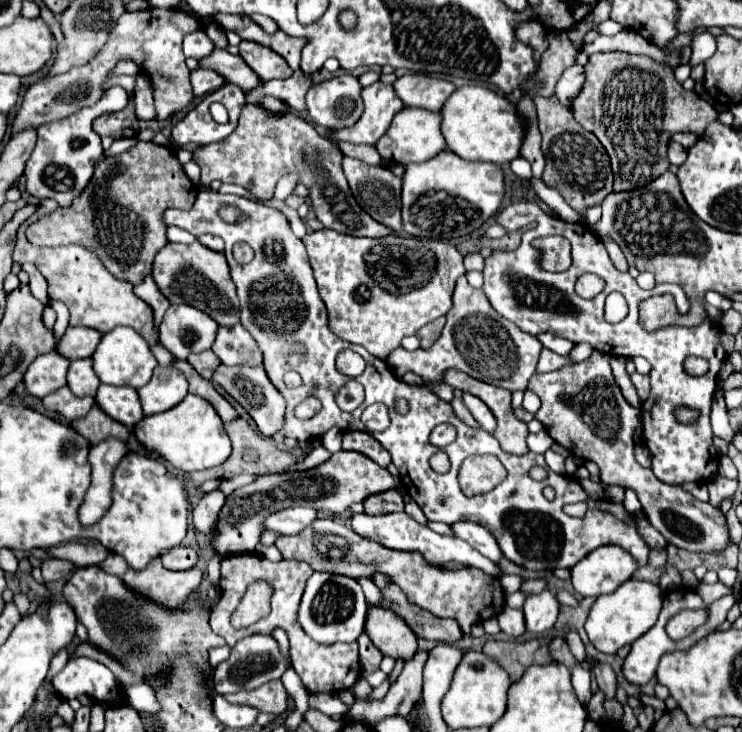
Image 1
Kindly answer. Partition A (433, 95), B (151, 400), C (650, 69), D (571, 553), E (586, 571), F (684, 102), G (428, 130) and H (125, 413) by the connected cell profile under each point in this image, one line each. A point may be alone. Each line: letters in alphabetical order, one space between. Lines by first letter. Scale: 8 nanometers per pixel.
A
B
C F
D
E
G
H

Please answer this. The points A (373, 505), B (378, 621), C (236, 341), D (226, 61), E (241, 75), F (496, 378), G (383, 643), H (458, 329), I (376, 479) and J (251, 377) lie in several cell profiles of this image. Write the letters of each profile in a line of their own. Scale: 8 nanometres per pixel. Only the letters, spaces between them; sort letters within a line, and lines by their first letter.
A
B G
C
D E
F H
I
J

